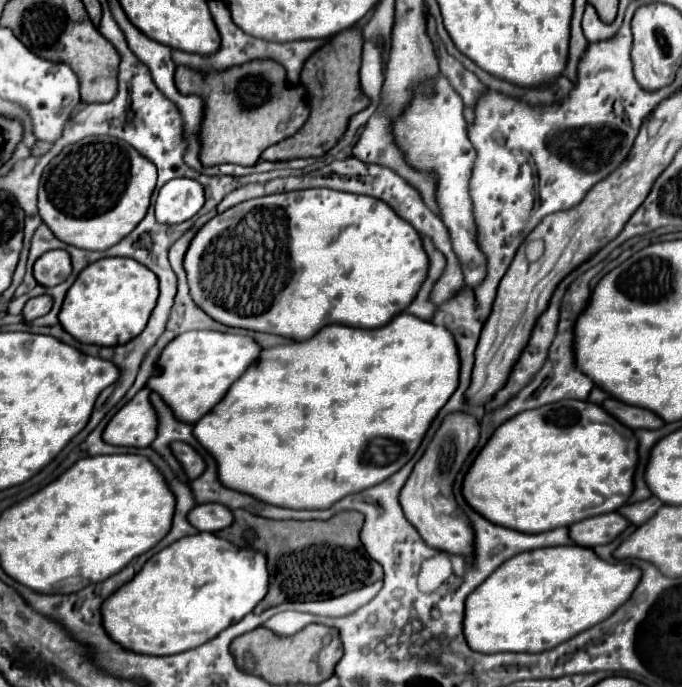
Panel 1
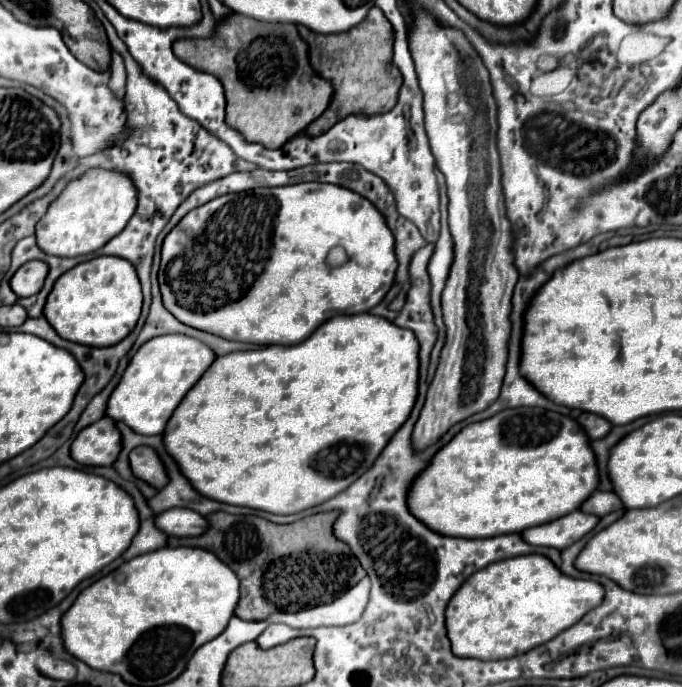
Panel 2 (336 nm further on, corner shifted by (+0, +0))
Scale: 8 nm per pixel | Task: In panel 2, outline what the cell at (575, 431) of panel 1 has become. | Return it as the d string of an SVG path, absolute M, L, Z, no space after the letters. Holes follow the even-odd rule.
M506 409L506 411L500 411L498 415L494 415L486 421L472 423L472 425L464 427L448 445L444 445L434 455L428 469L422 471L416 477L416 481L412 483L412 493L408 495L408 507L412 509L412 515L416 515L420 521L424 521L424 525L428 525L432 531L438 531L442 535L468 537L468 539L472 539L472 537L496 537L500 533L520 533L528 527L560 519L560 517L580 509L580 505L596 491L596 487L598 487L596 455L590 447L588 437L584 437L584 433L580 433L580 425L576 425L576 421L572 417L556 413L556 411L548 411L548 409Z

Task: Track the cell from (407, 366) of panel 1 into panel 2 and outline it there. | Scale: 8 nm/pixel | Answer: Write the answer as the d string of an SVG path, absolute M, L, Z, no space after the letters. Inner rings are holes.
M360 313L350 317L336 315L328 319L306 341L298 345L268 345L264 349L236 351L216 357L216 361L208 367L208 371L200 377L200 381L186 393L176 413L168 421L164 429L166 449L178 461L180 469L194 485L194 489L198 493L204 493L204 497L212 497L220 503L260 509L276 515L292 515L316 507L336 497L340 491L352 485L362 473L366 473L376 461L376 457L384 451L384 445L388 445L388 441L392 439L392 433L396 433L396 429L400 429L400 425L404 425L404 421L410 417L412 407L418 399L418 371L420 371L418 351L420 345L416 345L416 335L410 329L400 329L384 317Z

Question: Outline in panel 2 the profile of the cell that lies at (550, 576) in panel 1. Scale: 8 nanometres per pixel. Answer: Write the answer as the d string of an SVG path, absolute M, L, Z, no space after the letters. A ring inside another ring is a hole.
M520 555L512 559L504 559L492 563L470 579L454 593L446 609L446 629L448 639L452 643L452 653L458 657L474 657L474 659L498 659L490 655L504 655L514 657L532 647L538 647L564 629L572 627L584 613L592 611L596 605L604 601L604 587L598 581L590 579L574 579L562 573L548 557L544 555Z

